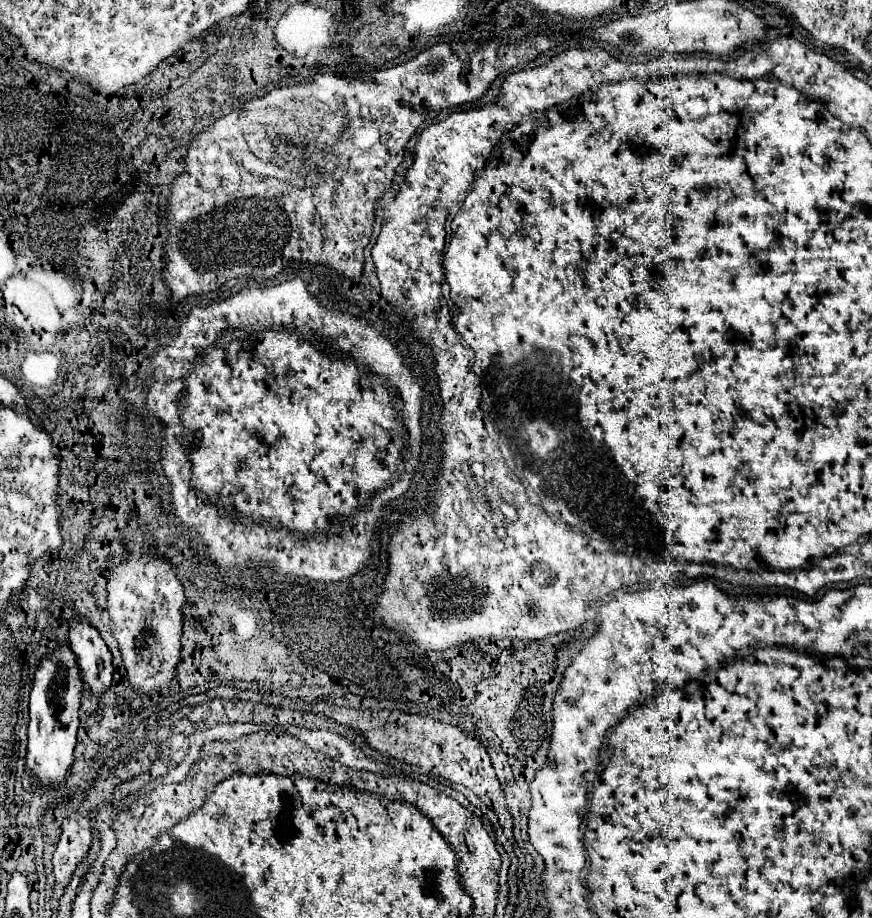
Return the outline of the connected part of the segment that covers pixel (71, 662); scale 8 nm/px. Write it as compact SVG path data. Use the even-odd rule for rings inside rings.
M68 643L58 645L48 657L44 657L38 663L30 693L26 763L32 769L32 775L36 775L42 785L64 781L70 771L70 765L74 763L78 709L82 701L82 691L84 683L80 681L80 667L76 667L76 655L68 647Z

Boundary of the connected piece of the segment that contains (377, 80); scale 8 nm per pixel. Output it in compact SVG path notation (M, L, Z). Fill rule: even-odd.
M543 34L526 37L522 40L522 43L516 43L516 45L500 45L500 43L494 43L494 41L492 43L476 43L476 41L440 43L440 45L434 45L430 49L422 51L420 55L416 55L414 59L410 59L406 63L400 63L400 65L384 69L384 71L374 71L372 77L370 74L366 76L351 74L343 77L338 77L336 73L314 75L314 79L308 81L308 83L294 83L294 85L272 89L270 93L266 93L262 97L254 97L242 109L234 109L228 115L218 117L206 131L194 135L192 143L188 143L186 155L182 157L184 169L172 181L170 193L168 193L168 199L166 199L166 205L168 205L168 211L166 211L166 217L168 217L168 225L166 225L168 239L164 243L164 249L166 249L166 267L162 269L160 277L164 279L164 283L168 285L168 289L172 293L170 305L176 307L182 299L186 299L190 295L200 295L200 293L206 293L206 291L216 291L228 279L236 279L236 277L242 277L242 275L250 275L254 279L272 279L290 261L306 261L306 263L326 265L326 267L334 269L342 279L360 281L362 269L364 269L364 249L370 243L372 225L374 225L374 217L376 217L376 203L380 201L380 197L384 195L384 191L392 185L394 173L396 173L398 165L404 159L404 145L410 141L410 137L416 133L416 129L422 125L422 121L426 119L428 109L438 111L438 109L456 107L456 105L462 105L462 103L476 101L476 99L480 99L486 93L488 85L502 71L508 71L508 69L518 67L518 65L527 65L527 58L528 61L532 61L532 59L538 57L540 52L549 50L550 48L550 39Z

